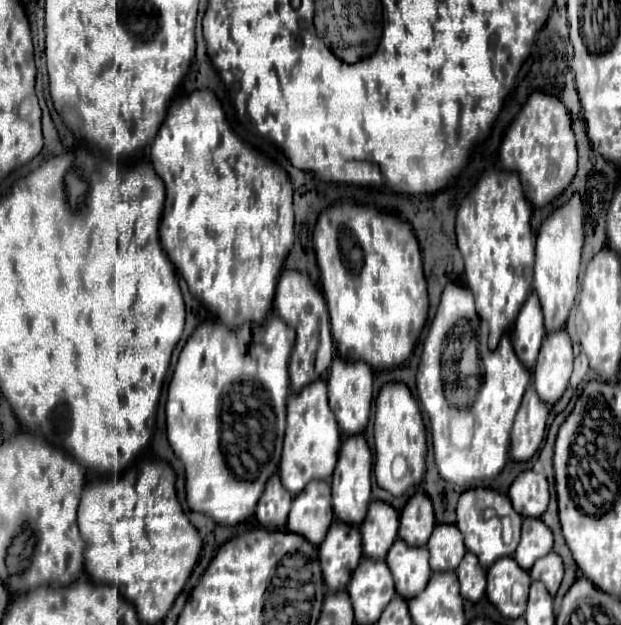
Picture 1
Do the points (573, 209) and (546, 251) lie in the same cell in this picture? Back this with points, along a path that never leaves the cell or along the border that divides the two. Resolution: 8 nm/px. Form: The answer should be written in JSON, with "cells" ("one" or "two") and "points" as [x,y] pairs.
{"cells":"one","points":[[564,241]]}

